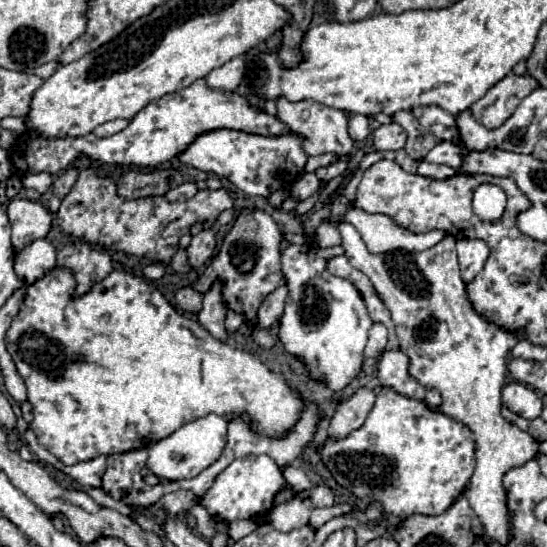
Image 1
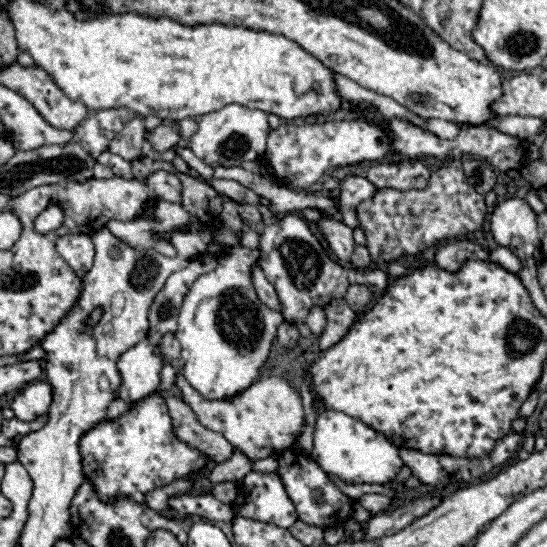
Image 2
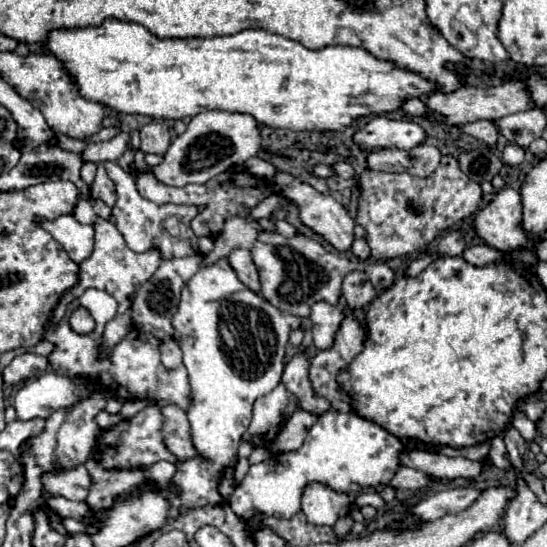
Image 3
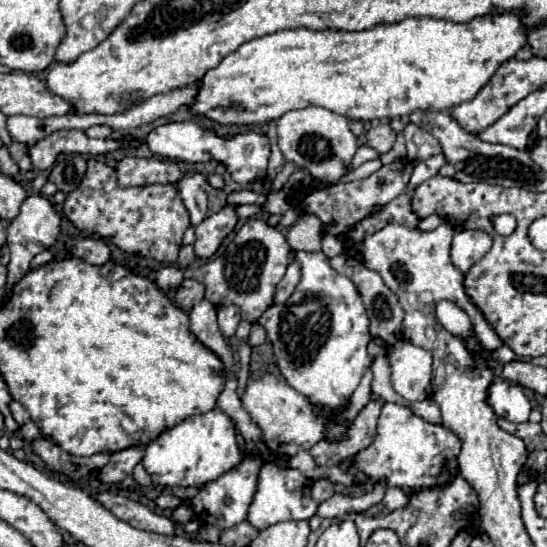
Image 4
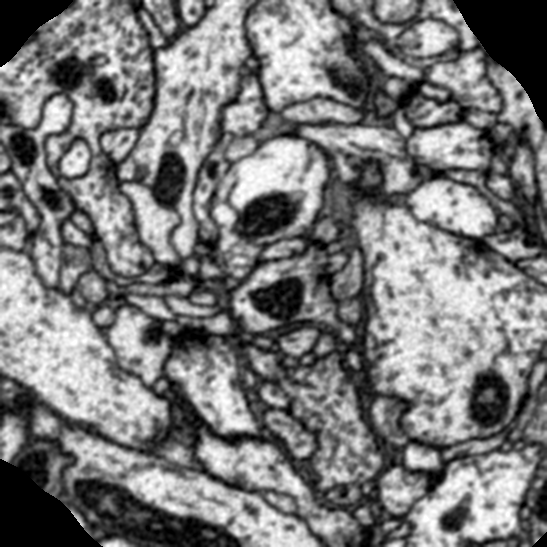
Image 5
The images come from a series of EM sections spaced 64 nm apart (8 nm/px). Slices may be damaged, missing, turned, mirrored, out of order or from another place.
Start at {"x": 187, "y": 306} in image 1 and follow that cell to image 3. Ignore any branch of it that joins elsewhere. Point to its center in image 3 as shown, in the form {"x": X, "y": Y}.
{"x": 359, "y": 292}

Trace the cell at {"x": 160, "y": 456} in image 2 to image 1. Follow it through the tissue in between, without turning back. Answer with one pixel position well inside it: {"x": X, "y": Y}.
{"x": 413, "y": 460}

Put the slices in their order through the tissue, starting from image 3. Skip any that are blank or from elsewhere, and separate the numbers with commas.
3, 4, 2, 5, 1

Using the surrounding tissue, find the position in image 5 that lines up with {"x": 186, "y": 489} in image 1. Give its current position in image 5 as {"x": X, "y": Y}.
{"x": 483, "y": 185}

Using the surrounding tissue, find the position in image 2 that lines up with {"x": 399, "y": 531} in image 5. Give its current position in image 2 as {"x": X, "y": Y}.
{"x": 546, "y": 194}

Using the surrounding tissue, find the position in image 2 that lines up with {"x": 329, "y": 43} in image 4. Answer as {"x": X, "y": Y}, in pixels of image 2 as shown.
{"x": 217, "y": 43}

